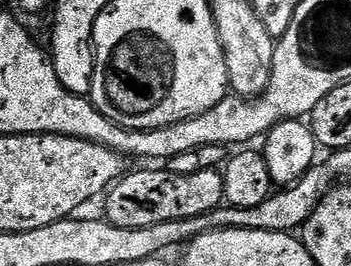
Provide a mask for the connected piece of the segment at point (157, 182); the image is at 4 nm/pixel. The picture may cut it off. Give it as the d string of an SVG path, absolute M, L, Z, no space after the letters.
M212 167L203 173L180 175L168 169L162 171L133 171L121 176L104 196L104 218L123 229L143 229L163 221L179 221L199 217L222 206L223 174Z

